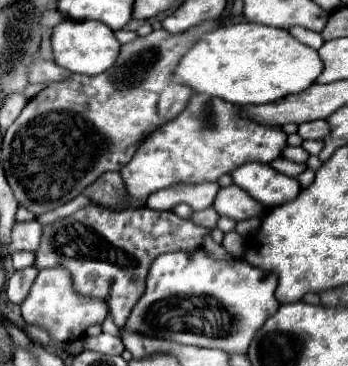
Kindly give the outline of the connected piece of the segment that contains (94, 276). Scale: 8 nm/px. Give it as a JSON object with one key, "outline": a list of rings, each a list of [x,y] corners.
{"outline":[[[86,205],[84,209],[78,209],[70,217],[62,221],[54,221],[46,227],[42,227],[42,239],[40,247],[36,251],[36,267],[46,269],[46,267],[64,267],[72,275],[72,287],[78,295],[82,297],[92,297],[92,299],[102,299],[108,305],[108,313],[112,315],[116,327],[124,327],[126,315],[130,315],[130,307],[142,297],[144,285],[146,285],[146,273],[152,265],[152,261],[162,255],[162,253],[172,253],[172,251],[196,251],[202,247],[204,235],[208,235],[210,229],[194,225],[188,219],[182,219],[174,215],[172,211],[155,211],[150,207],[140,207],[140,209],[126,209],[126,211],[108,211],[100,205]]]}

